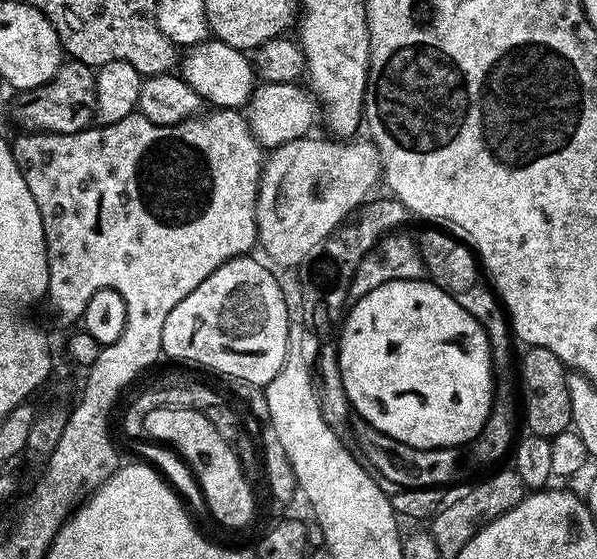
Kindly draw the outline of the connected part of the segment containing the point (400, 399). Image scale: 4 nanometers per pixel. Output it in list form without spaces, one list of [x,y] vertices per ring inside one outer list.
[[[426,278],[388,282],[357,297],[341,324],[342,333],[339,331],[336,336],[340,378],[351,409],[359,412],[365,423],[413,448],[461,449],[462,444],[478,439],[496,395],[492,340],[482,329],[483,321],[468,314],[456,298]]]

